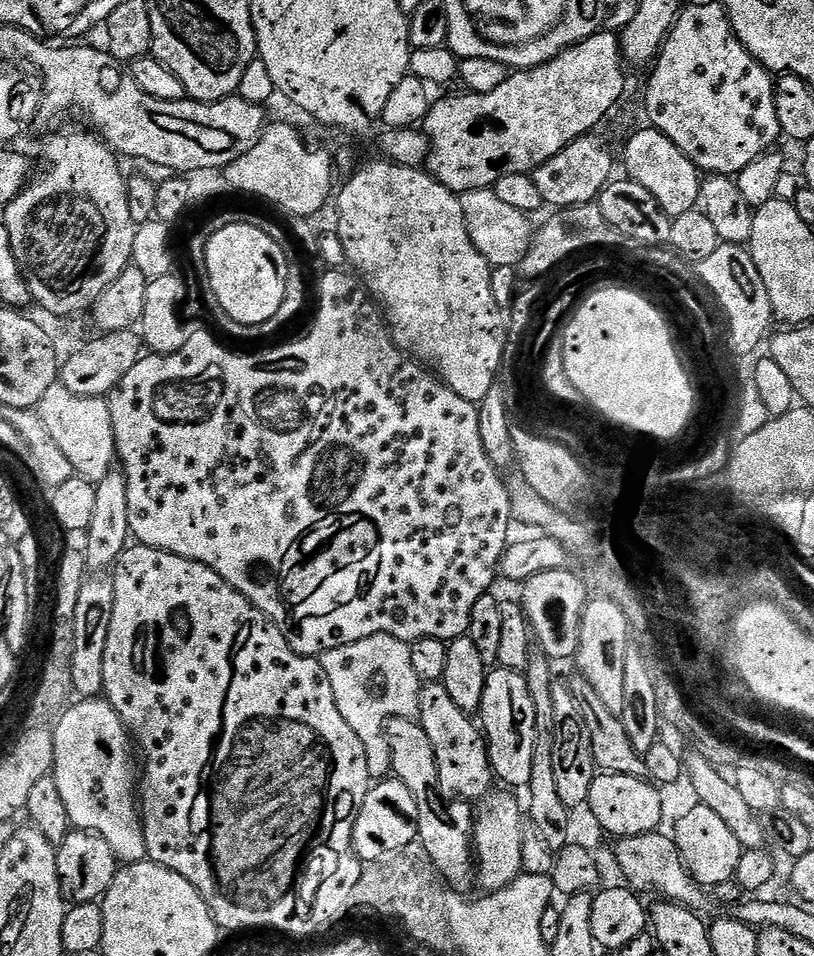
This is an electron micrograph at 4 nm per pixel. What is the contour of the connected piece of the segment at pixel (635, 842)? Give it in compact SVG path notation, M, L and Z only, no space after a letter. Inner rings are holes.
M663 831L647 832L637 836L622 836L615 841L616 864L625 876L627 883L637 893L657 892L657 897L674 904L683 904L684 907L700 910L706 900L706 892L697 884L686 870L682 858L678 854L678 846L671 835L663 836Z

